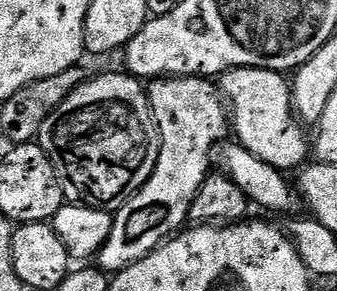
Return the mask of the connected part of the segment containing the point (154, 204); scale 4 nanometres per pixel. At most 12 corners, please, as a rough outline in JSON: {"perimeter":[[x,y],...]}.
{"perimeter":[[215,81],[146,89],[158,164],[115,211],[99,269],[125,270],[188,222],[230,114]]}

